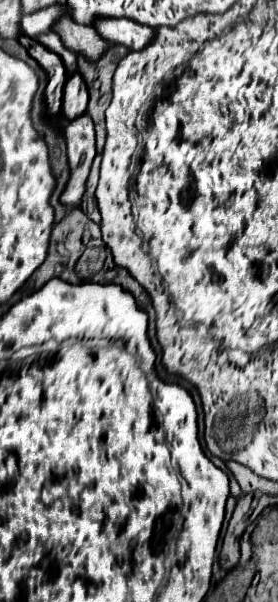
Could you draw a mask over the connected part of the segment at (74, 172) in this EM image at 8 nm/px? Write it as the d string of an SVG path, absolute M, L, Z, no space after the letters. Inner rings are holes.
M87 113L71 119L65 127L67 157L71 167L71 179L67 183L61 201L69 207L79 205L85 193L85 181L89 175L91 161L95 157L95 125Z

